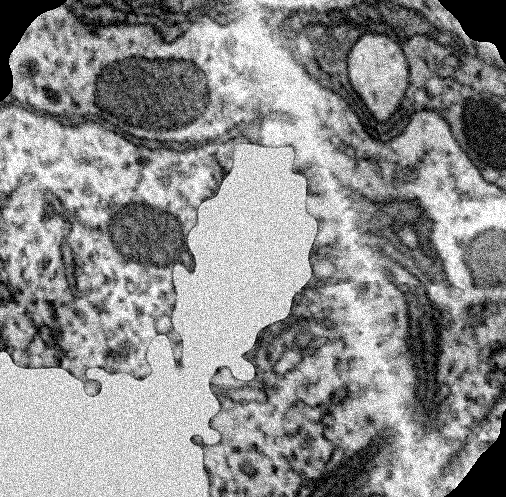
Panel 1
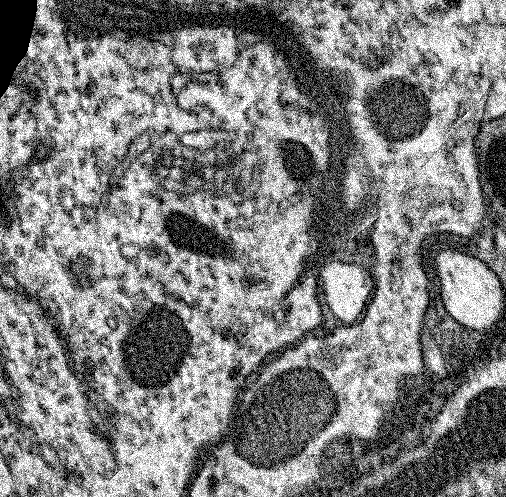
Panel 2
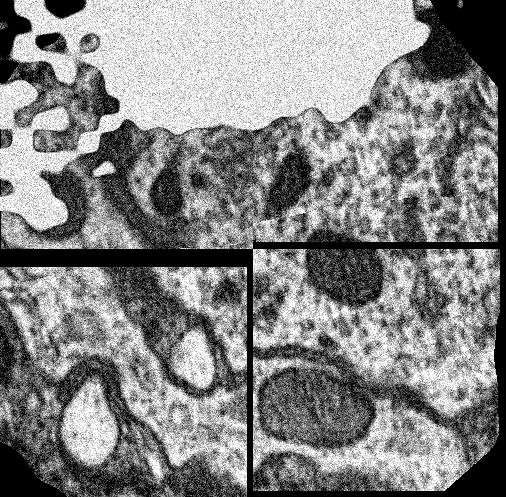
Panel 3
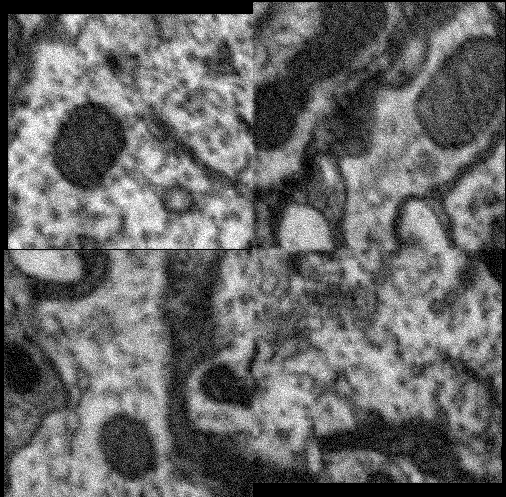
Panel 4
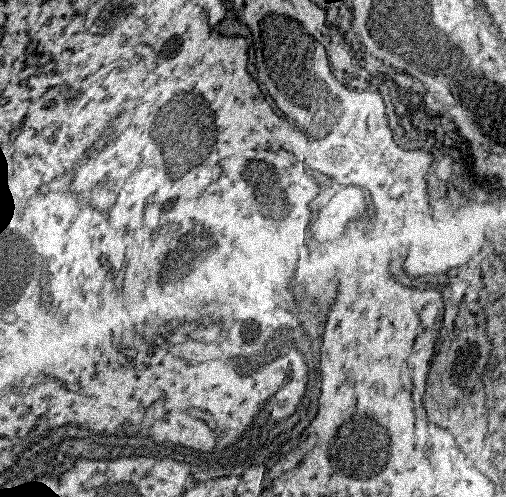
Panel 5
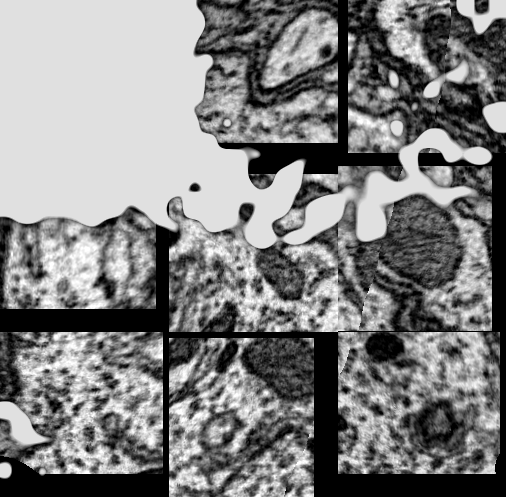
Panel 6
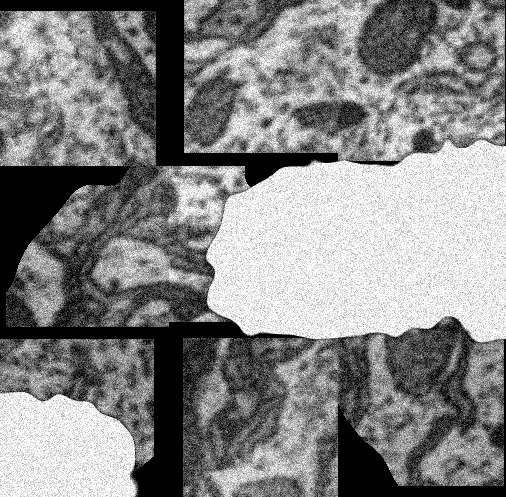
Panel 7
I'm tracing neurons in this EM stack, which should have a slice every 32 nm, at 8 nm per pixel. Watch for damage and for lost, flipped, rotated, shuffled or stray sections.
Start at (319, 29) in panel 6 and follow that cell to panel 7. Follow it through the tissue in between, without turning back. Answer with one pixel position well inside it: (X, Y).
(124, 263)

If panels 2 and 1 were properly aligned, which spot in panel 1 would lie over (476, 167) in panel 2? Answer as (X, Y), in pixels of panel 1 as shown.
(467, 162)

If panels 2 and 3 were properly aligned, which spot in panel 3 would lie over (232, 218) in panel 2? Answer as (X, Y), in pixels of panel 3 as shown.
(252, 209)

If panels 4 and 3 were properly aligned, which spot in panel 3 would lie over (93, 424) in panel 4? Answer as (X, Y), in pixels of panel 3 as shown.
(42, 242)

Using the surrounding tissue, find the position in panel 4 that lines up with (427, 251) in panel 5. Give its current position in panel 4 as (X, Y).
(64, 261)

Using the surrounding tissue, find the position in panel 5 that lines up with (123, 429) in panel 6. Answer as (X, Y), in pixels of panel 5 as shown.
(67, 314)

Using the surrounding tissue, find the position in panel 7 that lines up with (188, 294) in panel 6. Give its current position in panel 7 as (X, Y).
(333, 58)

